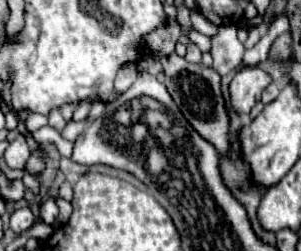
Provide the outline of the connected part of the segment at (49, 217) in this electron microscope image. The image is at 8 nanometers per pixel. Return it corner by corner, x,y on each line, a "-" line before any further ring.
49,198
49,200
45,200
43,204
41,204
41,220
45,222
45,224
53,224
55,222
55,218
57,218
57,204
55,204
55,200
53,198

